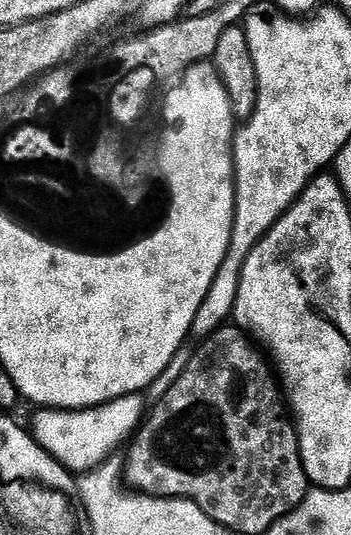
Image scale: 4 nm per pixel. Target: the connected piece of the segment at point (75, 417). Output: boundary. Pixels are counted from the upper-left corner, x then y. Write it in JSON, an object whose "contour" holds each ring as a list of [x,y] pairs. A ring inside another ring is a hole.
{"contour":[[[127,399],[114,400],[111,404],[100,404],[82,412],[67,413],[63,408],[46,408],[37,411],[30,423],[32,437],[39,442],[58,463],[76,474],[84,474],[105,463],[120,440],[128,432]]]}

